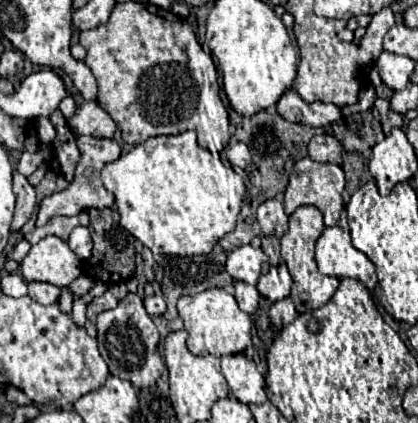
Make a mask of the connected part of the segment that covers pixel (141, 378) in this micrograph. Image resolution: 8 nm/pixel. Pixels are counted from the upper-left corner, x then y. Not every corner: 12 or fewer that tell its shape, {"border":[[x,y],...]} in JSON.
{"border":[[128,293],[100,313],[100,355],[134,387],[164,369],[158,329]]}

